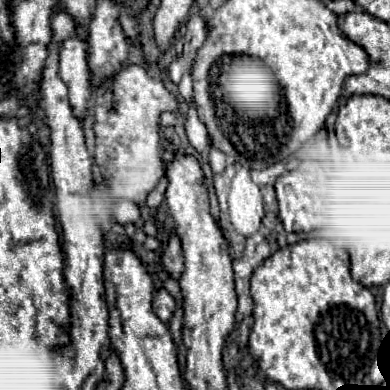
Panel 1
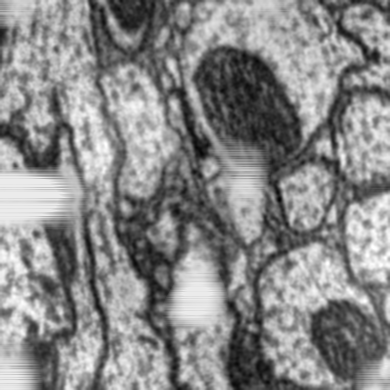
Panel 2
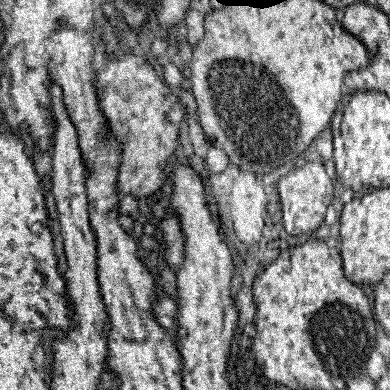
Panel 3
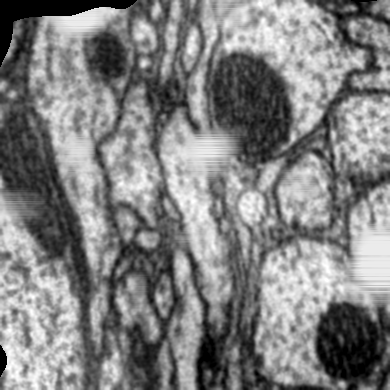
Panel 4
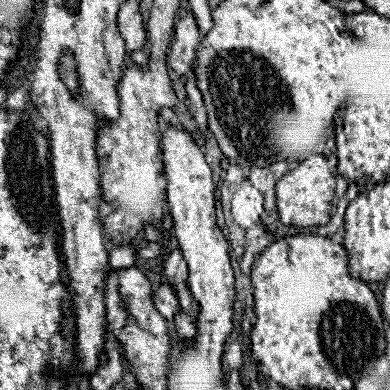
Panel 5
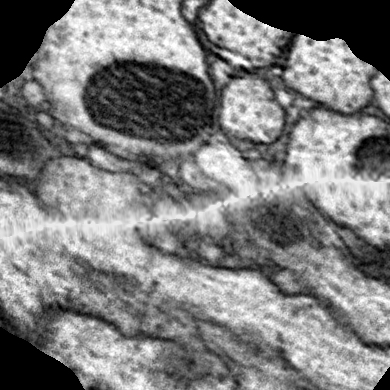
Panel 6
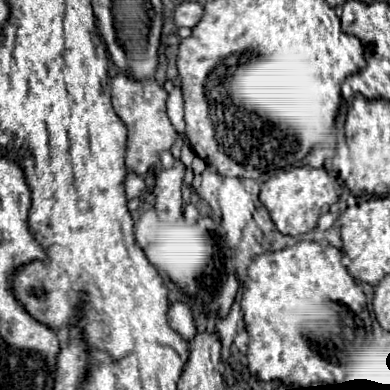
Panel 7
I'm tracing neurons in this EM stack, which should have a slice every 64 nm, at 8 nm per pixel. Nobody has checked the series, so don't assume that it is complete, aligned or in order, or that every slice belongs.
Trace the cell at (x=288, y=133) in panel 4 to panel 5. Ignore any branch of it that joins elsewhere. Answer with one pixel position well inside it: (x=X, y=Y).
(x=272, y=77)

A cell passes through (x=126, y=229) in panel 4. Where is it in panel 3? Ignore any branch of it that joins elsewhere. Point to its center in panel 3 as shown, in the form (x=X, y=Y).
(x=129, y=205)

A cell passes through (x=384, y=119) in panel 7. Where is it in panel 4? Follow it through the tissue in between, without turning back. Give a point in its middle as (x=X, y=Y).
(x=371, y=132)

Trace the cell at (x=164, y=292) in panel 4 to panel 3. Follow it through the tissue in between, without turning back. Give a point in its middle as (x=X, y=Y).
(x=165, y=310)

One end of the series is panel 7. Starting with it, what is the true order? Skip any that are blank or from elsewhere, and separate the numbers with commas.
7, 6, 2, 3, 1, 5, 4

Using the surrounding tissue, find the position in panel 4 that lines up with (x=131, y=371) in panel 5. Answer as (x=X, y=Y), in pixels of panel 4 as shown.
(x=130, y=382)

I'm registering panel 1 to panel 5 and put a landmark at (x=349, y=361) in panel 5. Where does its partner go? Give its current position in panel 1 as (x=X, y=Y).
(x=344, y=364)

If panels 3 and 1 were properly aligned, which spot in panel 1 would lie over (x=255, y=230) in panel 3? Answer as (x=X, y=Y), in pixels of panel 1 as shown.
(x=250, y=226)

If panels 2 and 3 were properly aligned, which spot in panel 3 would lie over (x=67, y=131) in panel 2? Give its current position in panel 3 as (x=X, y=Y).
(x=69, y=135)

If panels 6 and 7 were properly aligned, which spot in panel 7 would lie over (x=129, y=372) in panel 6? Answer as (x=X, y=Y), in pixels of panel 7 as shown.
(x=0, y=250)

